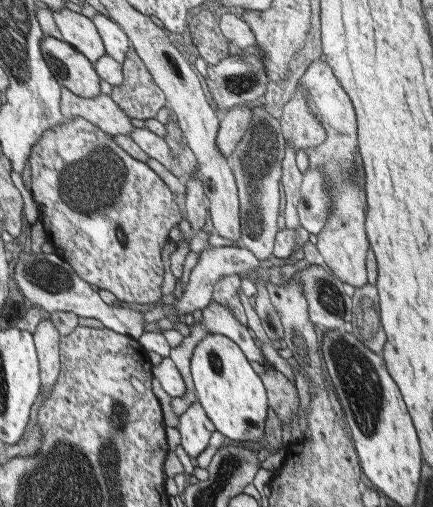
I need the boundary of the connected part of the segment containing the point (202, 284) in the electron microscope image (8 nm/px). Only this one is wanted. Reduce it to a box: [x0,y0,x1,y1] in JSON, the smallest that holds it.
[170,246,258,314]

